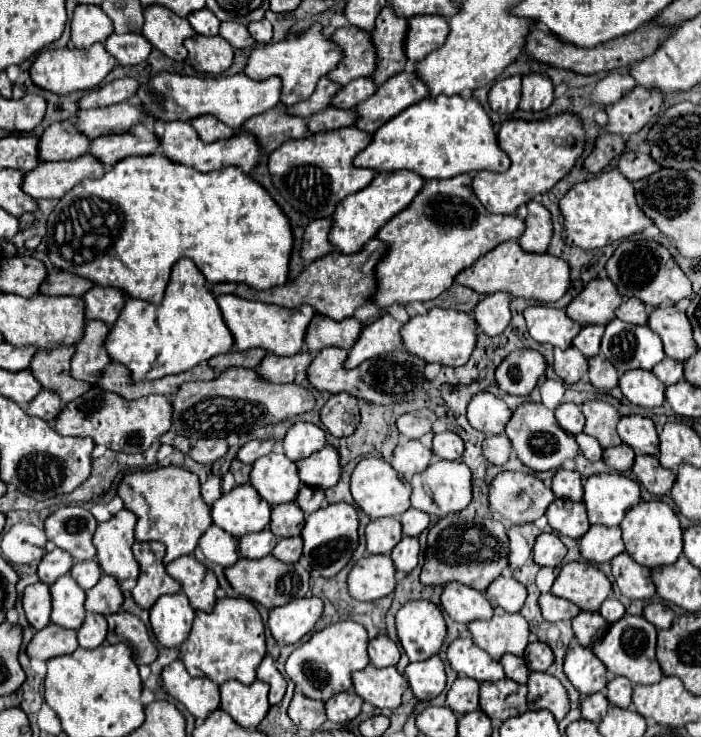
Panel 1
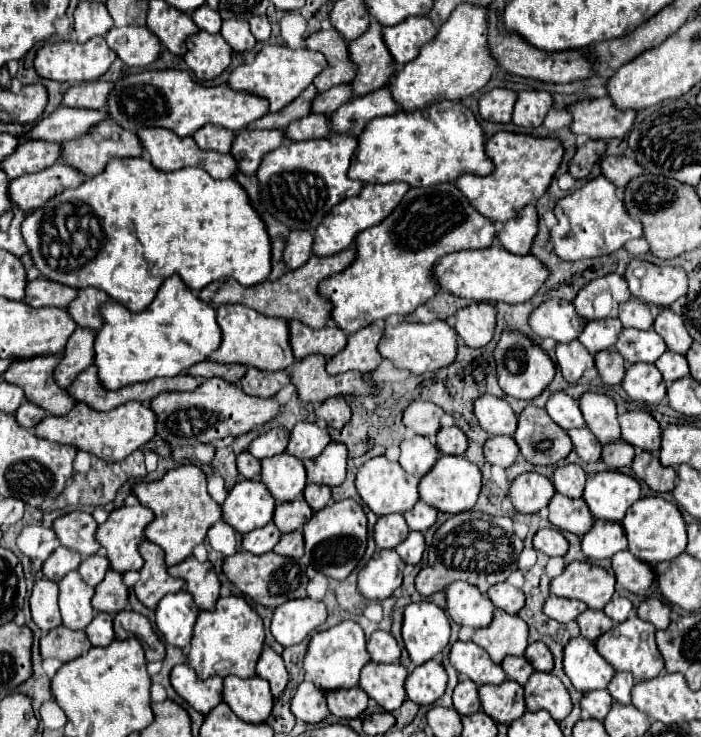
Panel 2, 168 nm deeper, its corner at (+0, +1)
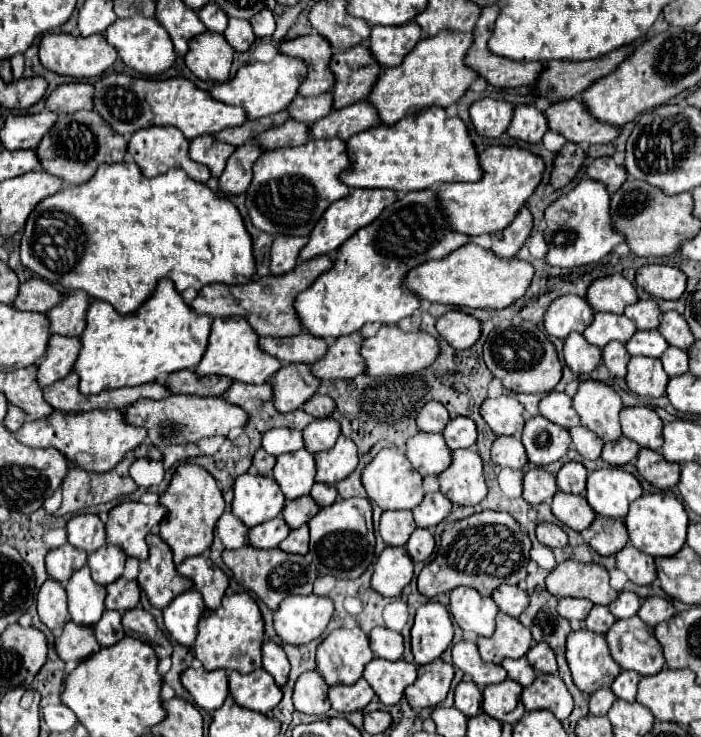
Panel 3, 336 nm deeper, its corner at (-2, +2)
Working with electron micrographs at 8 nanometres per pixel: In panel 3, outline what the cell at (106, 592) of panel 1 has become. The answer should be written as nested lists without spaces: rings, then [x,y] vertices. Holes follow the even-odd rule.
[[[118,578],[116,582],[106,586],[108,596],[106,596],[106,608],[108,610],[118,610],[118,612],[126,612],[138,606],[140,600],[140,588],[136,580],[126,580],[126,578]]]

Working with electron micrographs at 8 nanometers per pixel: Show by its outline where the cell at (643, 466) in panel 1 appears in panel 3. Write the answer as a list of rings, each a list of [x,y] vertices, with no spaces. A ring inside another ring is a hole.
[[[640,448],[636,468],[640,476],[644,476],[652,486],[660,490],[668,490],[676,486],[680,480],[680,466],[676,462],[664,460],[660,452],[654,452],[648,448]]]

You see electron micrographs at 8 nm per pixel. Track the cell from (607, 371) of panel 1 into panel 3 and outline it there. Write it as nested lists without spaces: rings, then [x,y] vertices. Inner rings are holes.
[[[610,342],[602,348],[602,362],[606,364],[612,376],[624,378],[628,360],[630,360],[630,354],[622,342]]]

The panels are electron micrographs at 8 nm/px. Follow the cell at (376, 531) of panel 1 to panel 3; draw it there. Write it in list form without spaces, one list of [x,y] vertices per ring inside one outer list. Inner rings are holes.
[[[410,510],[384,512],[380,518],[380,536],[388,546],[406,546],[414,530],[416,530],[416,522]]]

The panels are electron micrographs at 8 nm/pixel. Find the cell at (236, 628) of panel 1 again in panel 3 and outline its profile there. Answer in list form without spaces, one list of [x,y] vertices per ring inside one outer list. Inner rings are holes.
[[[248,592],[230,594],[222,598],[222,606],[216,610],[206,610],[198,624],[198,638],[194,642],[196,658],[204,664],[206,670],[238,670],[240,674],[248,674],[260,668],[260,646],[264,640],[264,620],[258,604]],[[240,650],[242,658],[234,660],[232,652]]]

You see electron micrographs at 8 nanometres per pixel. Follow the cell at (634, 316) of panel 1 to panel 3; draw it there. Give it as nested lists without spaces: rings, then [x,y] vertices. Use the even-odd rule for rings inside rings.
[[[640,300],[628,306],[624,314],[634,320],[638,330],[654,330],[660,326],[660,308],[656,300]]]

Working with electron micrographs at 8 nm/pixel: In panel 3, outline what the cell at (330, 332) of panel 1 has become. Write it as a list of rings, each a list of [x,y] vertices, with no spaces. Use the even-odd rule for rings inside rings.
[[[296,334],[290,338],[260,338],[260,350],[286,362],[286,364],[312,364],[328,350],[326,340],[312,338],[310,334]]]

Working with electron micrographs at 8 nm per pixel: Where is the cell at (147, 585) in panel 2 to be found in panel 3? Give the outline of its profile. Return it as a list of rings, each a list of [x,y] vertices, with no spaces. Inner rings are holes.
[[[148,534],[146,542],[150,548],[150,556],[140,562],[138,584],[146,592],[154,608],[164,608],[178,594],[190,590],[192,582],[176,572],[172,550],[158,534]]]

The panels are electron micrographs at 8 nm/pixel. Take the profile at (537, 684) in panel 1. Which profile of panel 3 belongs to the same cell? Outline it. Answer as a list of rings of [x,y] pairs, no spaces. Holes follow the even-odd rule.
[[[538,674],[532,686],[522,690],[526,710],[550,710],[558,720],[570,716],[574,702],[558,674]]]

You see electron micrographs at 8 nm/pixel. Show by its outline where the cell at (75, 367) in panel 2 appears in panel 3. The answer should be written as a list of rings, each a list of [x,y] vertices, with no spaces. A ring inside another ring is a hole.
[[[52,336],[48,340],[48,350],[38,364],[38,384],[44,388],[58,378],[68,376],[68,372],[72,372],[72,362],[76,362],[76,338]]]

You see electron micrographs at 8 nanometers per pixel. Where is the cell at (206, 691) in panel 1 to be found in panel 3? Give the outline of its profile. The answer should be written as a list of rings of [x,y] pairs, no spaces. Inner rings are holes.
[[[188,668],[182,674],[182,684],[194,698],[194,702],[204,710],[216,710],[228,698],[228,678],[224,670],[204,670]]]

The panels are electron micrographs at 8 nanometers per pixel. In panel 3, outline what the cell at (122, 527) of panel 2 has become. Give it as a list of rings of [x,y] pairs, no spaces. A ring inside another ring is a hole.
[[[122,502],[108,514],[106,540],[110,544],[122,546],[128,556],[144,560],[148,558],[148,546],[144,538],[164,520],[164,516],[166,508],[162,504],[146,506],[142,502]]]

